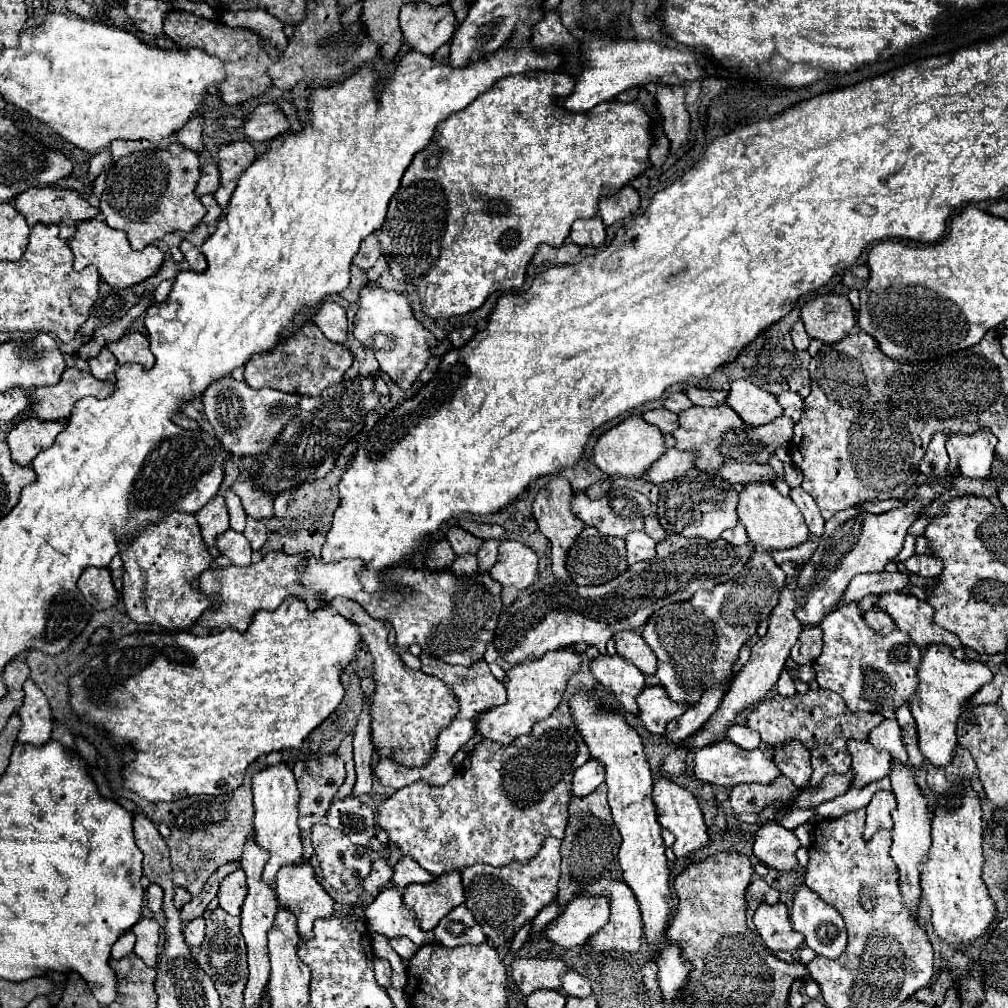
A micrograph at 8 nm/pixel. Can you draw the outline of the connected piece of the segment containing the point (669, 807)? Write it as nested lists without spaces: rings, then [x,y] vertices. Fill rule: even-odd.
[[[657,778],[655,784],[653,784],[653,800],[655,800],[655,806],[657,806],[657,812],[659,812],[659,824],[667,830],[673,832],[673,836],[677,838],[675,844],[673,844],[673,852],[677,858],[685,860],[689,854],[709,846],[711,838],[709,838],[709,828],[705,824],[705,818],[703,818],[703,812],[695,800],[695,796],[677,786],[675,782],[667,780],[667,778]]]

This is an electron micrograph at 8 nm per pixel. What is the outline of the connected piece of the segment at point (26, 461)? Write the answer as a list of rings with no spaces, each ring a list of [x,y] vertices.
[[[25,418],[17,422],[5,442],[11,448],[13,462],[29,466],[31,460],[45,448],[49,448],[57,434],[65,428],[65,422],[37,422],[35,418]]]

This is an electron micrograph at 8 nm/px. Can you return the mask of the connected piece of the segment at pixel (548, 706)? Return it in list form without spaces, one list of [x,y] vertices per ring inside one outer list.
[[[573,646],[559,648],[549,654],[543,654],[539,660],[525,662],[525,664],[521,664],[521,670],[511,668],[507,672],[507,682],[505,682],[507,702],[503,706],[497,706],[497,708],[481,714],[481,718],[477,718],[477,730],[485,738],[497,740],[501,744],[511,744],[515,738],[519,738],[523,734],[529,736],[533,732],[535,722],[549,718],[553,714],[553,710],[557,710],[569,678],[573,674],[577,674],[579,670],[581,670],[581,656],[575,652]]]

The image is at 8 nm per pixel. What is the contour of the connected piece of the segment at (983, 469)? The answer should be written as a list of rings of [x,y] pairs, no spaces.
[[[979,430],[977,434],[951,434],[947,440],[951,458],[947,472],[969,480],[989,478],[995,444],[997,438],[989,430]]]

